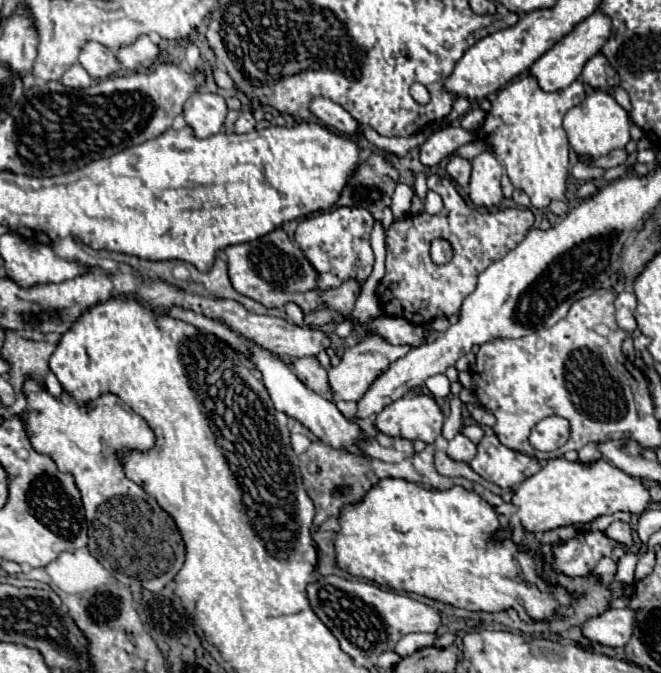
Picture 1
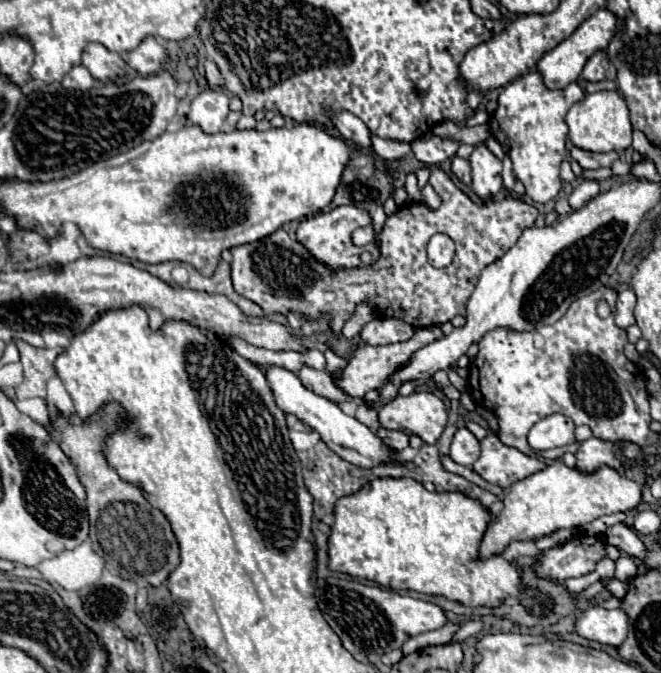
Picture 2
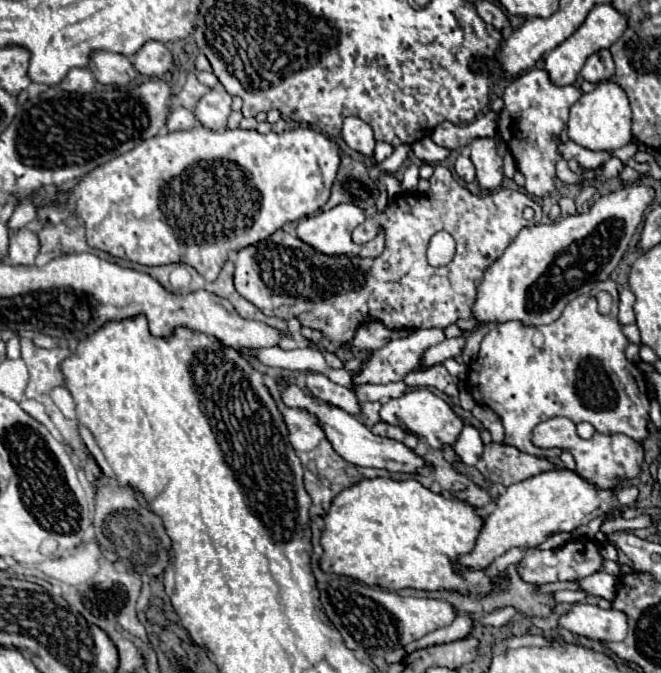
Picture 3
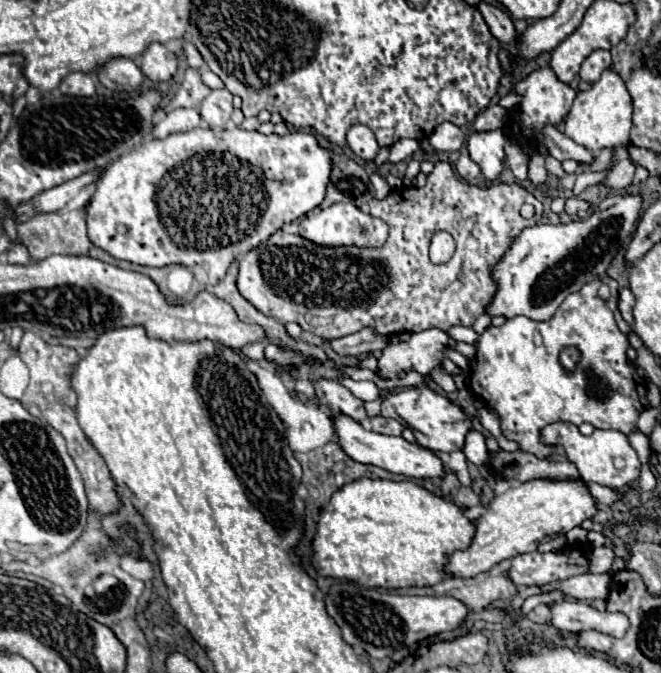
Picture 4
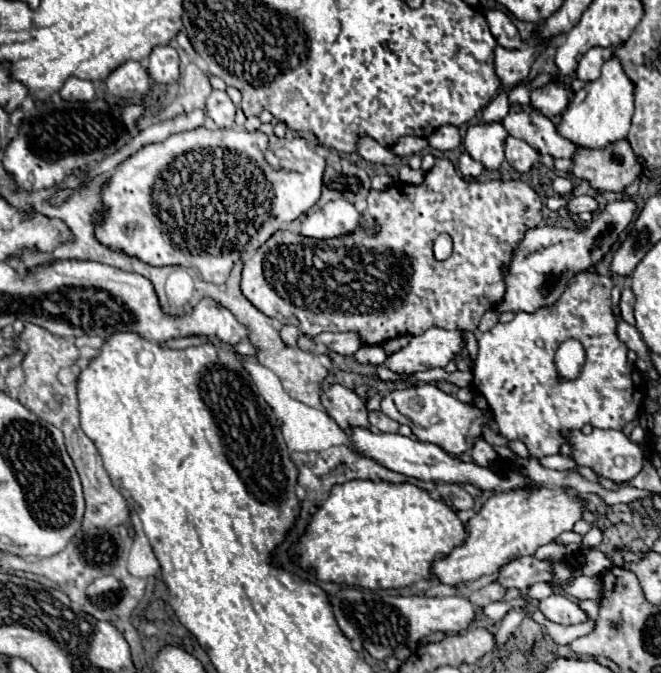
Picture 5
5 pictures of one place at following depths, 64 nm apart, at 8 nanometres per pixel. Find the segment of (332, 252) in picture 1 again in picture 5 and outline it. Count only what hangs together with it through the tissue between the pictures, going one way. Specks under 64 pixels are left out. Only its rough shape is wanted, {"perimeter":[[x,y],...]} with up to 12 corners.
{"perimeter":[[334,200],[302,220],[300,234],[316,240],[340,238],[360,226],[370,236],[376,222],[346,200]]}

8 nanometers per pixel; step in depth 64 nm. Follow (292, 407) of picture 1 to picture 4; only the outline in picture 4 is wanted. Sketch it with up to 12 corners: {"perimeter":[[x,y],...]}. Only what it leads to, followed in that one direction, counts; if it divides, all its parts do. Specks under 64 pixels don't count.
{"perimeter":[[332,414],[356,462],[410,478],[440,478],[442,460],[404,438]]}

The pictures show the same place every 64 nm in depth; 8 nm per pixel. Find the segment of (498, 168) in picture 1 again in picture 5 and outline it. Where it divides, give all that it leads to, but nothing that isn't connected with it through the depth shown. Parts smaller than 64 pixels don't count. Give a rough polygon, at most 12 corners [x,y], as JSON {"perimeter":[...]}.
{"perimeter":[[474,124],[466,152],[486,170],[504,162],[502,124]]}

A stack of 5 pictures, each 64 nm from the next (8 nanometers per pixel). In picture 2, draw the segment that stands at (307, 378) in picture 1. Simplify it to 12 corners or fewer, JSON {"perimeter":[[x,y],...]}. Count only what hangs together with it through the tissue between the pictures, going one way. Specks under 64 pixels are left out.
{"perimeter":[[298,370],[300,382],[332,402],[350,400],[326,370]]}

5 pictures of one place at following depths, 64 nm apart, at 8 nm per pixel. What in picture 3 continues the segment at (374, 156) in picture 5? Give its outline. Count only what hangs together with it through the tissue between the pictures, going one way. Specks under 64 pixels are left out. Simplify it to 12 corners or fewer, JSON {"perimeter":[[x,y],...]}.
{"perimeter":[[356,116],[344,118],[342,138],[352,150],[372,156],[372,128]]}

